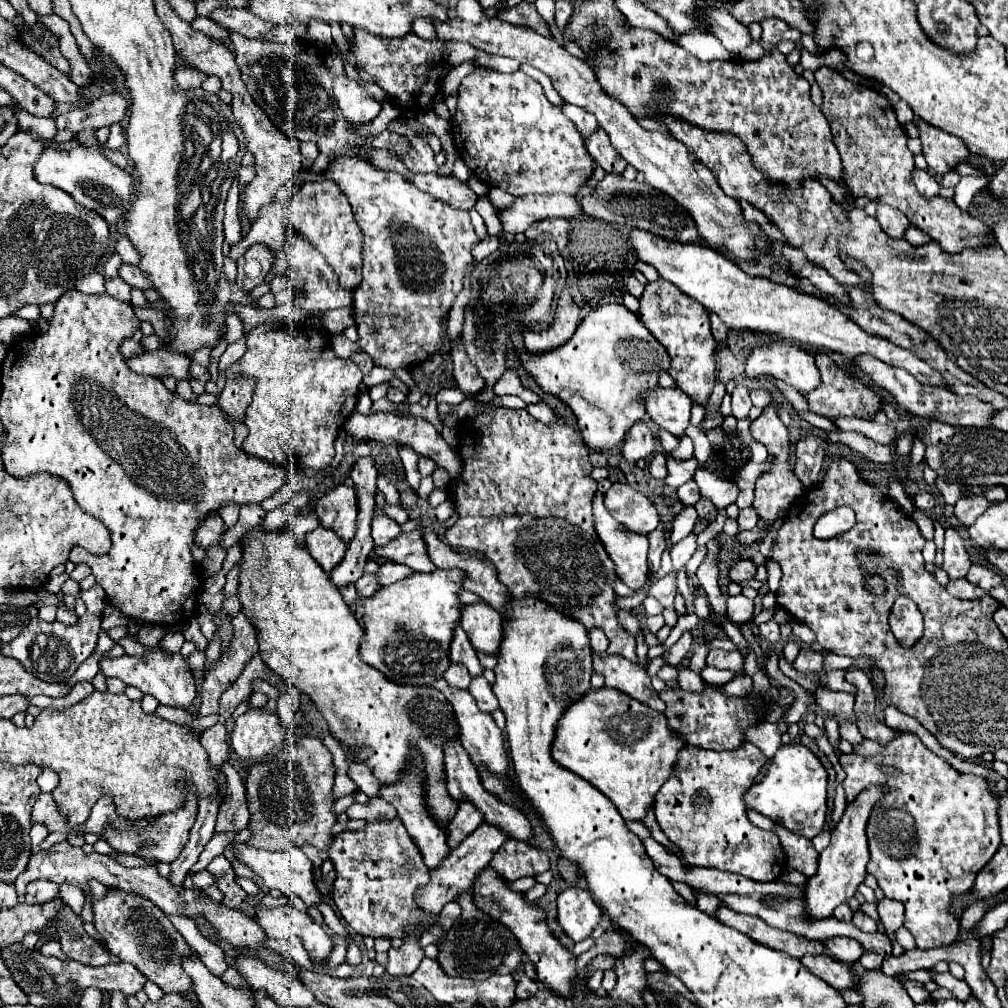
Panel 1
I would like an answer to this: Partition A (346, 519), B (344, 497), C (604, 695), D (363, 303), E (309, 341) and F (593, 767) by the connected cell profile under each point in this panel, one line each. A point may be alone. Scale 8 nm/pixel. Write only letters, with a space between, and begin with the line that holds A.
A B
C F
D
E

